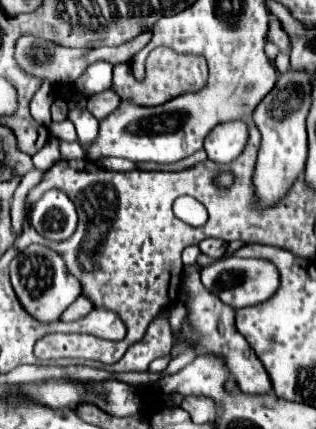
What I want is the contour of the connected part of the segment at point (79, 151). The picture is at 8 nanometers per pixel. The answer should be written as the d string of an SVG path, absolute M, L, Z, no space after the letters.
M58 140L60 146L60 156L64 160L76 160L76 158L86 158L84 148L80 146L80 142L66 142L66 140Z

